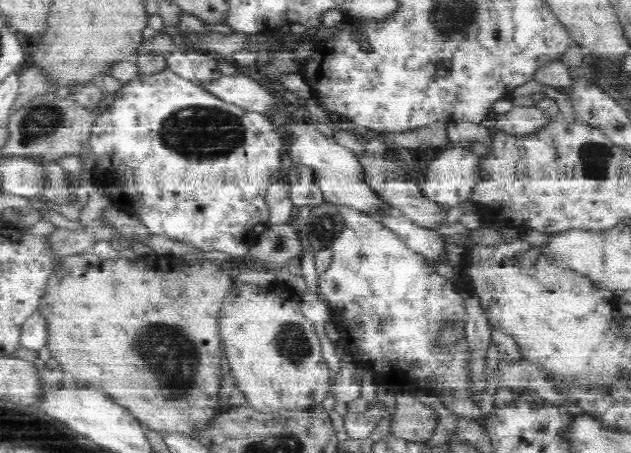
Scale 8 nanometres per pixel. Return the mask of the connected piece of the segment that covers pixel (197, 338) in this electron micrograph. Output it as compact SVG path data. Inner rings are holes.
M92 251L66 256L64 265L58 273L49 281L49 291L43 297L38 309L47 316L49 322L48 341L51 357L59 361L59 367L73 375L78 385L103 389L113 396L120 404L128 407L135 417L139 418L149 430L167 433L190 434L203 433L215 423L215 417L223 412L225 407L231 407L221 397L221 379L223 379L223 367L221 367L221 355L219 355L219 321L223 301L232 291L232 284L236 281L226 271L221 269L219 263L205 259L190 258L187 265L183 265L183 271L164 271L164 269L149 269L141 261L127 256L113 256L113 259L104 259Z

